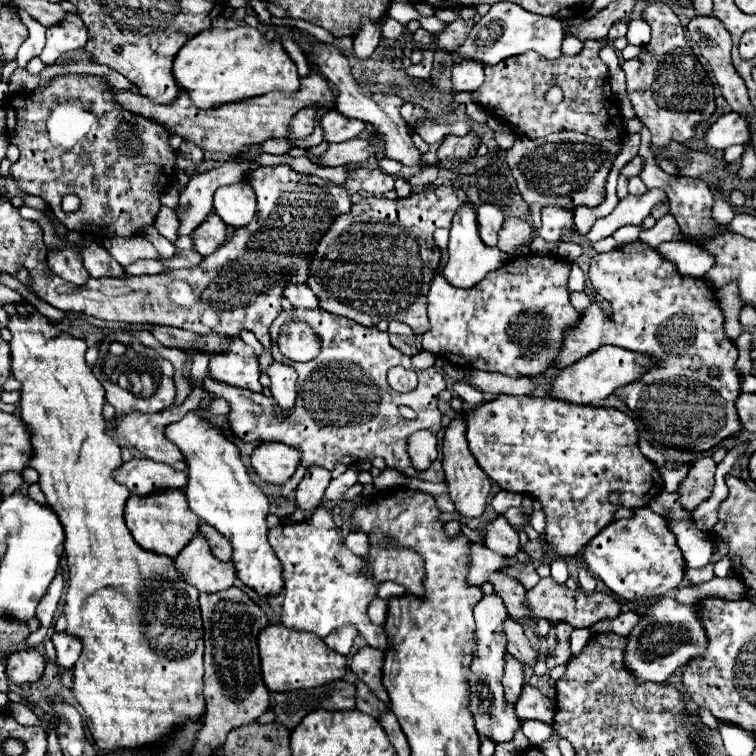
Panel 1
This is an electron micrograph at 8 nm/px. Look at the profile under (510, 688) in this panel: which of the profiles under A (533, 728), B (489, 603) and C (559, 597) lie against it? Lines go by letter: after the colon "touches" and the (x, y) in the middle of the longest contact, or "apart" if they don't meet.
A: apart
B: touches (502, 685)
C: apart

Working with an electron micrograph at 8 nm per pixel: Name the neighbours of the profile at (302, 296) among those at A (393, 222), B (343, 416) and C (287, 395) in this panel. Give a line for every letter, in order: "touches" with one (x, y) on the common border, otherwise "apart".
A: touches (314, 294)
B: touches (306, 308)
C: apart

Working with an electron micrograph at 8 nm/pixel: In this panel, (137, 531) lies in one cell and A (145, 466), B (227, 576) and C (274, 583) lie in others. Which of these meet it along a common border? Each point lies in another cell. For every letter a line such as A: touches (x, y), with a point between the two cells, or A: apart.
A: touches (156, 490)
B: touches (185, 545)
C: touches (189, 506)

